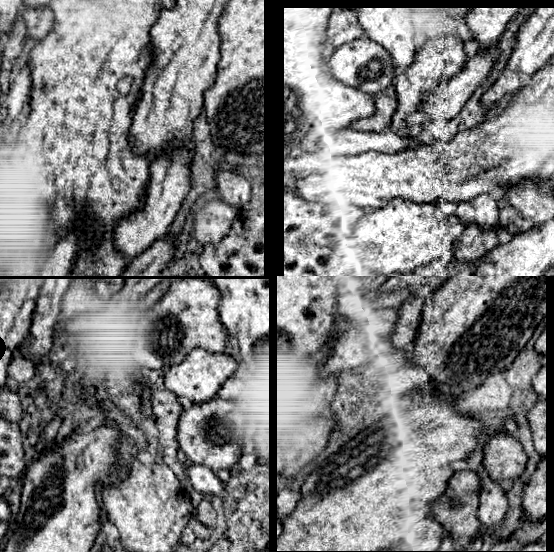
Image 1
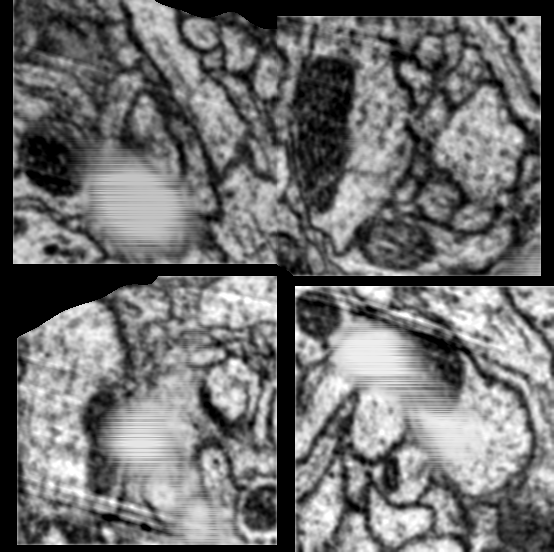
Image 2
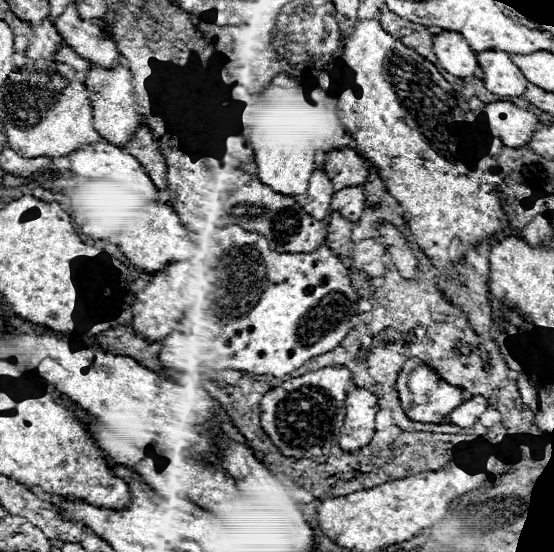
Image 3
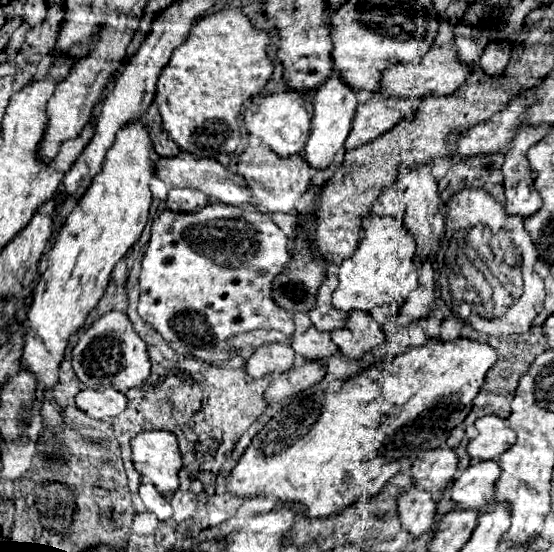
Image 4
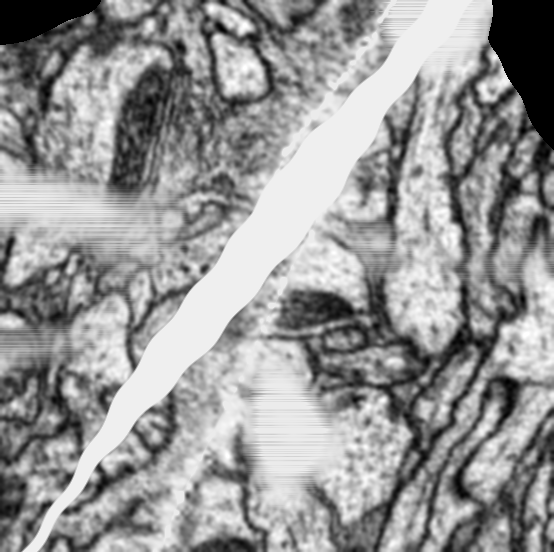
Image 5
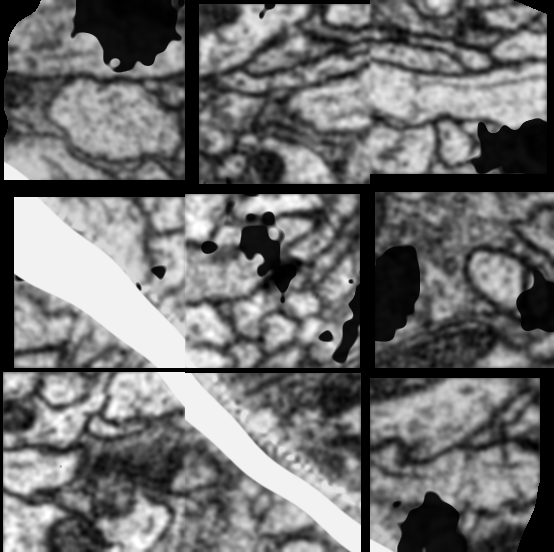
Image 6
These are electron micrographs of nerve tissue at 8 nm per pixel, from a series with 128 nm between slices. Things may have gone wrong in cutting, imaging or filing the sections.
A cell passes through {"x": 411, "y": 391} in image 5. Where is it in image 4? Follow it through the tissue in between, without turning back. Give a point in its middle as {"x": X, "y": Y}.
{"x": 166, "y": 146}

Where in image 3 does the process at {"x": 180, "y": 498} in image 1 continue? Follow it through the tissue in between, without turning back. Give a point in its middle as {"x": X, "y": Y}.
{"x": 363, "y": 521}

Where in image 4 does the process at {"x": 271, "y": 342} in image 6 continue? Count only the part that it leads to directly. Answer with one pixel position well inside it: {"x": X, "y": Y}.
{"x": 310, "y": 344}

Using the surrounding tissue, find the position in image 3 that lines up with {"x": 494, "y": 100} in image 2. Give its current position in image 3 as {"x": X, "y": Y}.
{"x": 290, "y": 191}

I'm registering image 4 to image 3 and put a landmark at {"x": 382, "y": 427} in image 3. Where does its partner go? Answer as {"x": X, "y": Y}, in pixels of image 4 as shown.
{"x": 117, "y": 423}

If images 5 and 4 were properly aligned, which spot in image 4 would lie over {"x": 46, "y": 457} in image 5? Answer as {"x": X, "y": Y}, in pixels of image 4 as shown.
{"x": 463, "y": 160}

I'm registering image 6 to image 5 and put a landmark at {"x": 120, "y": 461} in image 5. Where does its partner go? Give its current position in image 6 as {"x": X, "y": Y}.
{"x": 64, "y": 394}

